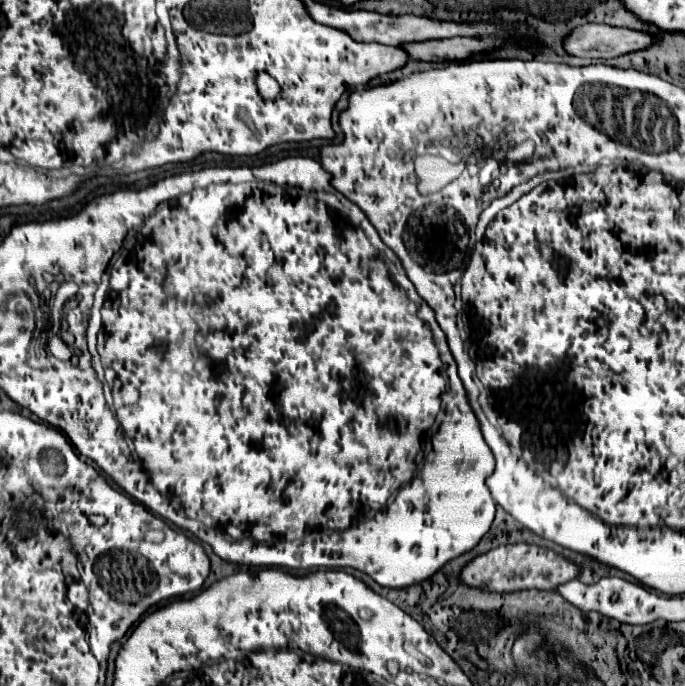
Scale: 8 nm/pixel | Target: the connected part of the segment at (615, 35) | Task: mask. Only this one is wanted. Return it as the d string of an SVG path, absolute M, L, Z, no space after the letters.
M584 24L564 40L564 50L582 58L616 58L644 50L656 42L654 34L604 24Z

